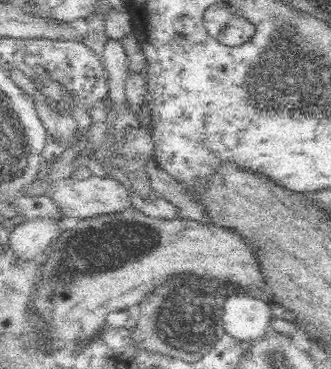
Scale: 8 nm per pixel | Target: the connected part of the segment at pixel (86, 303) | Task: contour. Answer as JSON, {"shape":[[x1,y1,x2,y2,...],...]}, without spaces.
{"shape":[[131,205,118,212,118,214,102,214,100,216,92,216,88,218,79,219,77,225,72,229,65,229,64,232,59,236,51,249,47,252,46,262,41,266,41,277,37,282,36,290,34,291,33,297,29,302,29,308,35,308,35,312,39,316,43,316,43,320,52,324,52,340,49,342,49,346,52,346,54,350,61,349,63,347,74,348,73,342,79,340,79,346,92,340,95,336,99,336,103,329,106,314,109,312,127,311,130,306,134,304,139,304,142,298,146,297,146,294,154,292,156,288,160,288,168,278,172,276,178,276,178,274,193,274,194,276,200,276,201,278,206,278,213,281,213,284,218,286,218,284,223,284,219,282,231,282,236,284,236,286,242,286,242,288,261,288,264,285,264,273,262,273,262,267,258,263,258,257,256,257,256,252,250,250,244,242,244,238,234,232,234,230,228,230,228,228,212,224,196,221,194,219,183,219,182,217,175,219,158,219,153,212,146,210,145,208,138,207,137,205]]}

